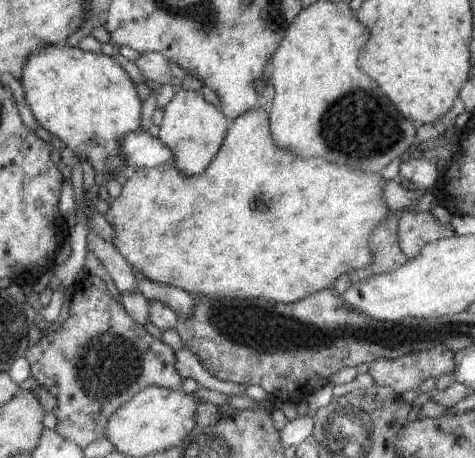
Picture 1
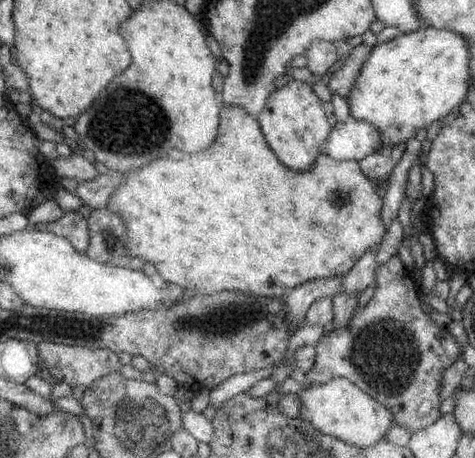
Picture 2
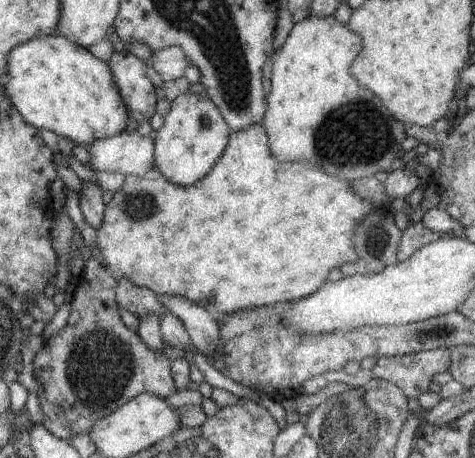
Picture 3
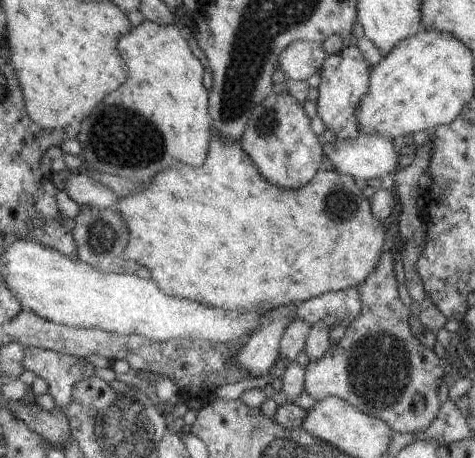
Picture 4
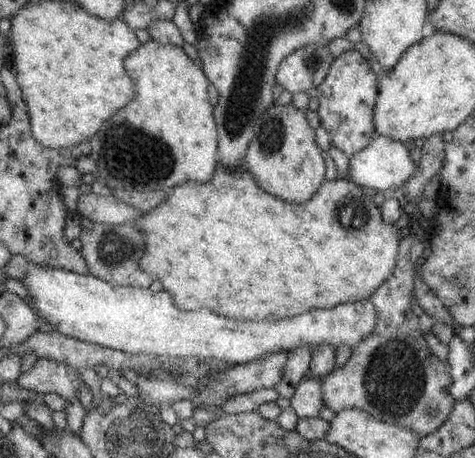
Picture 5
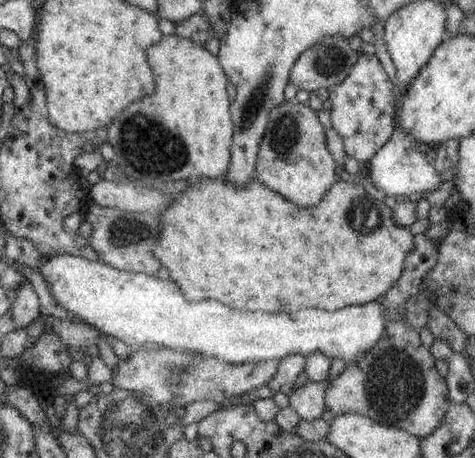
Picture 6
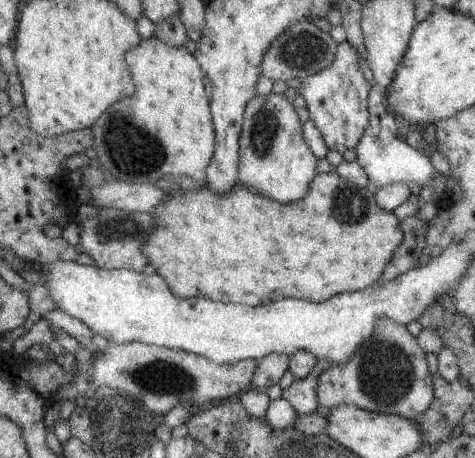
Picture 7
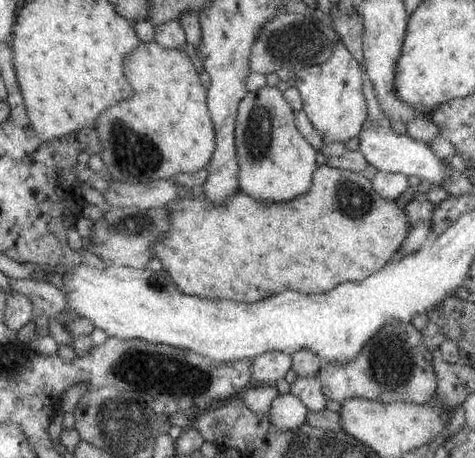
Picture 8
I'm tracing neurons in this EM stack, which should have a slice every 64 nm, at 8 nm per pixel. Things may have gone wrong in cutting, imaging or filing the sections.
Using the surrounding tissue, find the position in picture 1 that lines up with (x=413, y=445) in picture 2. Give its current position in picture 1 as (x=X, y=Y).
(x=77, y=457)

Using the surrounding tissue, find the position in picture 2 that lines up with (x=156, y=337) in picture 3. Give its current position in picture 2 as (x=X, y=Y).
(x=332, y=326)

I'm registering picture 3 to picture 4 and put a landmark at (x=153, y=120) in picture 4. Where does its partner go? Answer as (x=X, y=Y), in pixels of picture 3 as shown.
(x=321, y=120)

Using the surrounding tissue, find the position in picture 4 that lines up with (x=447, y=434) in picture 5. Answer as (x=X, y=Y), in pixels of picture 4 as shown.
(x=433, y=428)

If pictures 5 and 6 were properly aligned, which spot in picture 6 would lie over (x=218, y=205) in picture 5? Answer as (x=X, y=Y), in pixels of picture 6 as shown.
(x=228, y=198)

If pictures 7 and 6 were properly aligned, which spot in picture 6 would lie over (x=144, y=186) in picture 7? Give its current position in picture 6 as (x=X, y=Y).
(x=162, y=189)

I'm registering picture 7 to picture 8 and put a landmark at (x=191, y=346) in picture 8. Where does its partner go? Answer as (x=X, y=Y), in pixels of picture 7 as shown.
(x=187, y=350)

